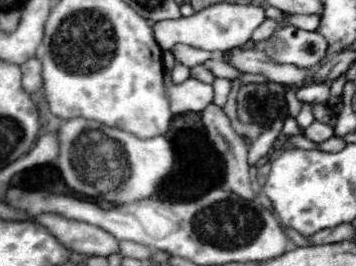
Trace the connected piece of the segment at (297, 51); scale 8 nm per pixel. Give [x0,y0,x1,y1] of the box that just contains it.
[264,26,326,68]

